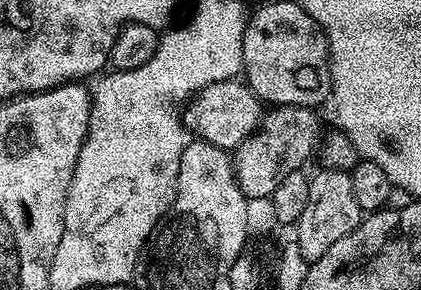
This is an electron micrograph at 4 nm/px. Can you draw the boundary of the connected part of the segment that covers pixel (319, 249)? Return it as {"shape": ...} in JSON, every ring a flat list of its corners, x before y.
{"shape":[[324,168,310,178,310,197,306,209,294,227,294,239,298,242,302,256,311,264,331,248,342,236,350,236,362,221,358,200,354,200,354,187,350,185,350,173,339,168]]}

